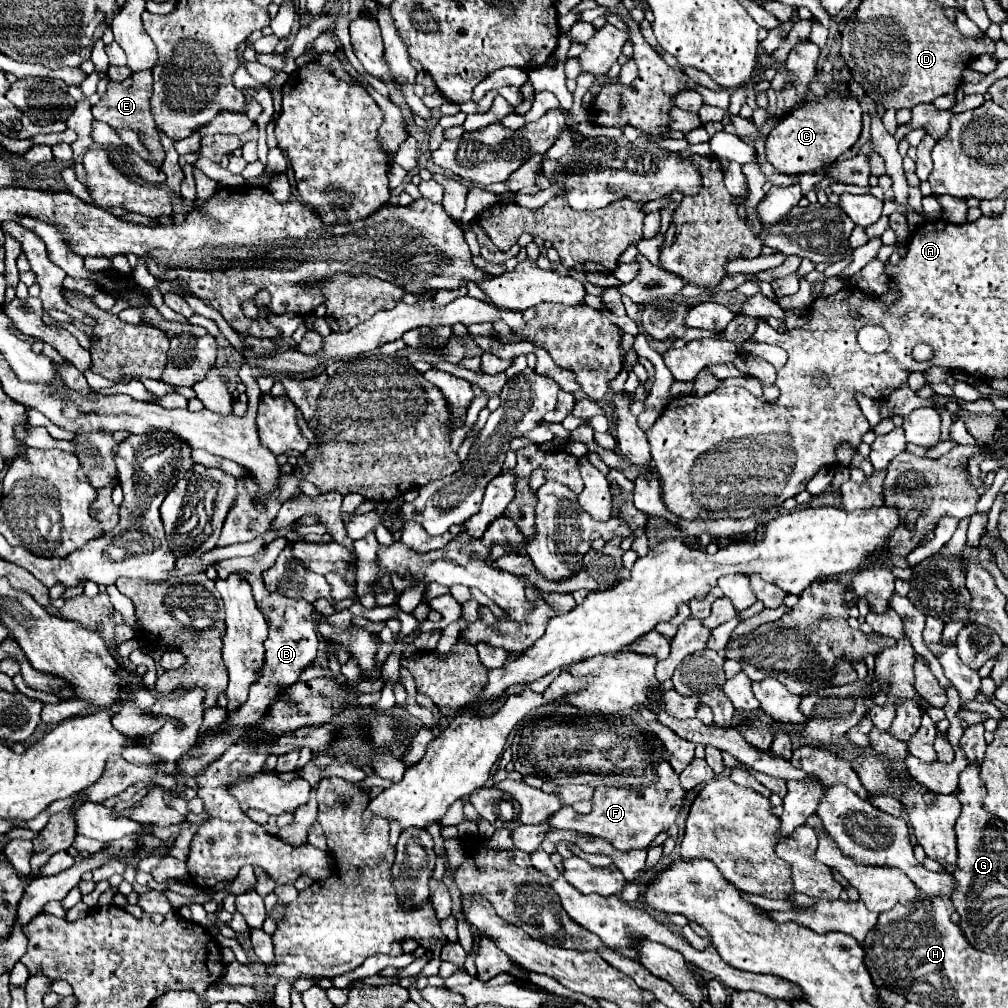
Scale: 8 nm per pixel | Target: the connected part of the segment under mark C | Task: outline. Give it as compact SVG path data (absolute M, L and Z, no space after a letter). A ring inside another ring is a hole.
M828 92L826 98L816 102L804 102L796 106L786 118L778 120L766 140L766 156L770 162L786 174L816 172L836 162L840 154L850 150L862 132L862 110L856 98Z

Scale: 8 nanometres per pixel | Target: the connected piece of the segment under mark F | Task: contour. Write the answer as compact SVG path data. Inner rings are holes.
M662 762L656 770L656 780L648 788L598 786L594 791L592 798L594 808L590 814L584 816L574 812L572 806L564 806L550 818L550 824L554 828L566 828L576 832L586 832L590 836L600 836L618 850L648 848L650 842L660 832L668 832L668 828L676 822L684 798L686 798L686 790L682 790L678 774L672 770L668 762Z

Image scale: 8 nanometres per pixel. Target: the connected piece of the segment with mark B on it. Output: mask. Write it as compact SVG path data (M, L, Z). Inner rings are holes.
M270 594L268 598L264 598L260 610L270 620L270 634L264 640L266 664L260 672L260 682L250 688L248 702L238 712L228 714L232 724L236 724L236 728L248 728L248 724L256 724L266 714L276 692L280 688L292 686L298 680L298 674L314 662L316 652L318 652L319 638L316 622L314 622L314 614L316 614L314 604L306 600L292 600L282 594Z

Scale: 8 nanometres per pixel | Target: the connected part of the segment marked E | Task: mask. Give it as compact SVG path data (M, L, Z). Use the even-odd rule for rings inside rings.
M136 72L132 74L132 84L124 86L122 82L108 82L106 96L96 106L92 106L92 114L95 120L112 126L114 130L132 130L140 136L140 142L150 152L150 164L162 166L164 162L164 148L158 136L156 126L152 124L150 114L150 96L152 96L152 72Z

